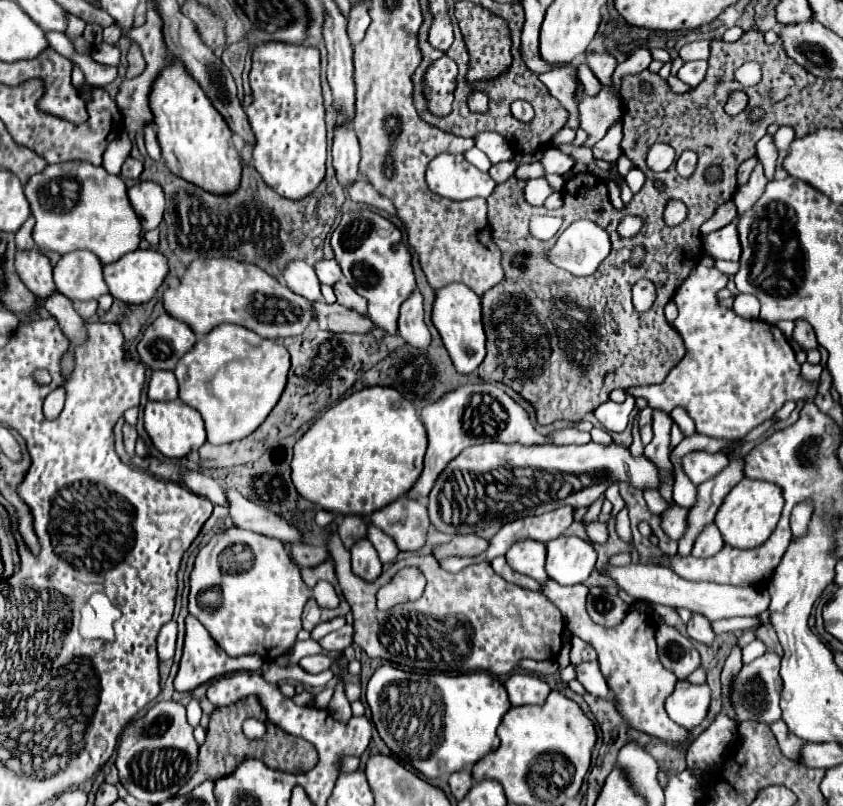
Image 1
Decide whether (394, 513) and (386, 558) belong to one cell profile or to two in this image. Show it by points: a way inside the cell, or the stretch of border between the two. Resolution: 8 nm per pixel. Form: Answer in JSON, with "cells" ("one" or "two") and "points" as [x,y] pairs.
{"cells":"two","points":[[368,521],[371,521],[374,527],[389,535],[395,541],[402,555]]}

